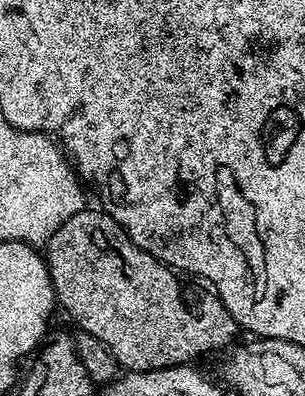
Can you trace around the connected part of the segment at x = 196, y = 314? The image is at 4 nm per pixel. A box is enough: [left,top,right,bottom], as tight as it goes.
[47,206,239,372]

